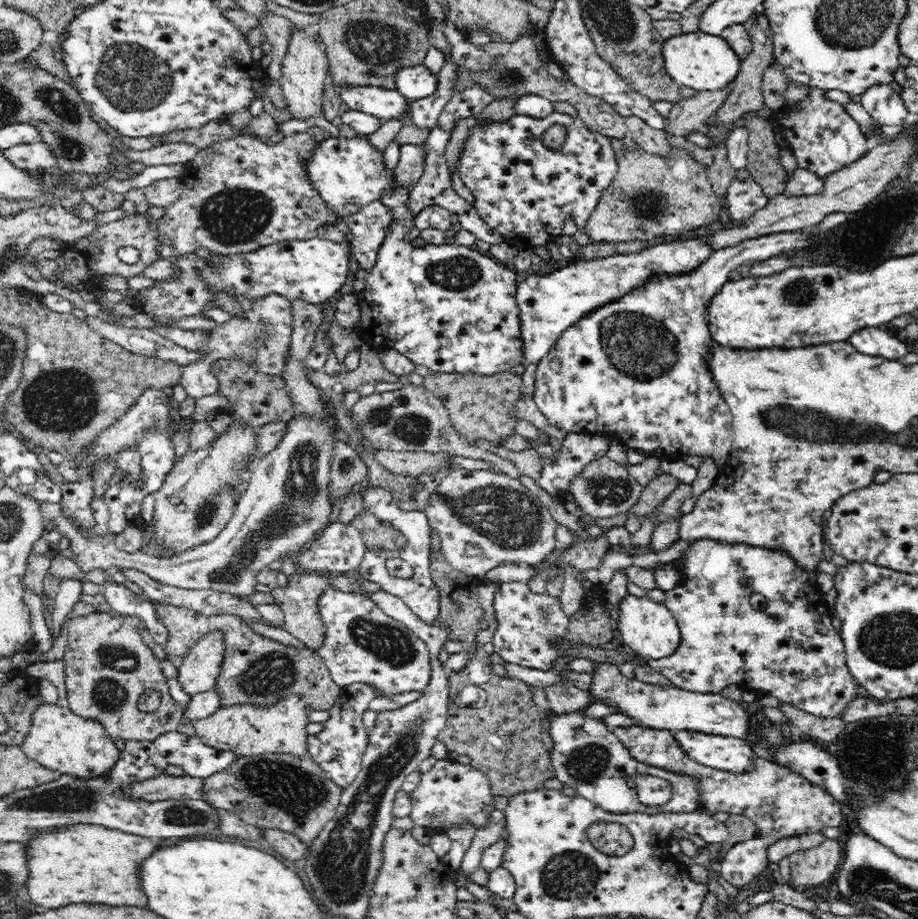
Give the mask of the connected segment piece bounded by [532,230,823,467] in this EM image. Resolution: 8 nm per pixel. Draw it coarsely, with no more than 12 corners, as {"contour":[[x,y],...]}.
{"contour":[[802,230],[712,251],[562,332],[533,401],[661,461],[732,450],[710,299]]}

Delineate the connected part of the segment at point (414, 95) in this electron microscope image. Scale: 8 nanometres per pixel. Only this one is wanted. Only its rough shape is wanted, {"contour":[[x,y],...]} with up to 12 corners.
{"contour":[[423,65],[402,69],[395,90],[408,100],[438,90],[438,74]]}

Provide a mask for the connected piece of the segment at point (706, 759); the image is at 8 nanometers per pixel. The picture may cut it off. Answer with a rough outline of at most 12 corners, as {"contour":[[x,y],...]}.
{"contour":[[676,731],[698,764],[731,773],[754,768],[752,741]]}

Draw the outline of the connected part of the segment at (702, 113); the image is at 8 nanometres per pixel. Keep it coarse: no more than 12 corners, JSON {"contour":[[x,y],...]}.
{"contour":[[730,84],[673,104],[666,134],[703,130],[730,95]]}

